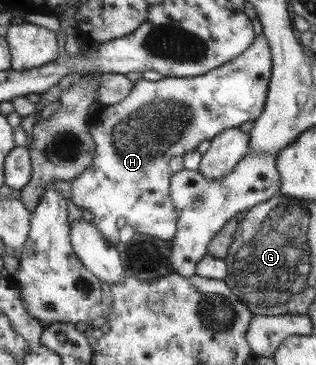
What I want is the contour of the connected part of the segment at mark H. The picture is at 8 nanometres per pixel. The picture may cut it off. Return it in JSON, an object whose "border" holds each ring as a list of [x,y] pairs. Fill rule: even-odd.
{"border":[[[259,34],[255,41],[235,59],[219,68],[195,77],[163,77],[148,81],[139,78],[129,95],[115,105],[107,105],[89,114],[89,133],[95,143],[92,165],[71,180],[70,198],[77,208],[93,215],[92,225],[110,245],[117,243],[116,221],[123,218],[125,224],[155,239],[171,241],[176,233],[177,215],[170,197],[170,180],[165,177],[165,163],[173,157],[192,152],[203,141],[211,141],[224,129],[239,127],[245,121],[255,121],[264,109],[271,79],[271,60],[268,42]]]}

